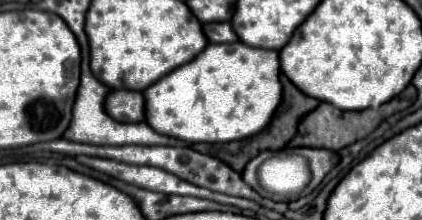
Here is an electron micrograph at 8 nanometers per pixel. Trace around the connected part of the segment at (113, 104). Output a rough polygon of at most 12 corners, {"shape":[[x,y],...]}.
{"shape":[[110,91],[106,113],[122,123],[144,121],[140,91]]}

